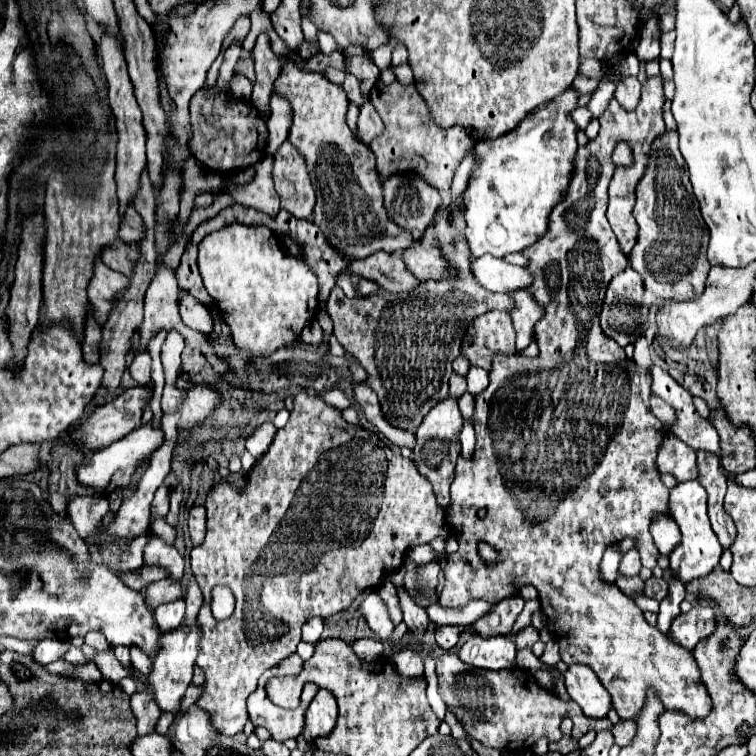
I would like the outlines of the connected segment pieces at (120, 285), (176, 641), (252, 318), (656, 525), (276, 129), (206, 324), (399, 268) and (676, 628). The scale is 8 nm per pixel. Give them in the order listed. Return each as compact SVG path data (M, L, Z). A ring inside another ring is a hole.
M102 259L94 261L94 275L88 285L88 299L96 309L96 319L98 323L106 323L110 315L110 301L114 295L128 285L128 277L106 267Z
M198 623L180 625L178 629L164 631L160 635L160 649L156 651L152 673L146 677L146 683L150 683L154 687L154 699L158 699L158 707L162 711L178 713L178 709L180 709L178 703L180 703L182 695L186 693L190 679L192 679L192 669L194 669L194 663L198 657L200 641L202 641L202 631L200 631Z
M230 223L220 231L208 233L198 245L198 269L206 291L216 301L224 321L230 325L232 335L238 339L236 345L250 351L252 357L270 355L280 347L294 345L300 341L304 325L314 319L318 309L318 279L316 275L296 257L288 255L278 241L278 235L268 227L252 227L242 223Z
M670 513L656 515L652 519L650 533L652 533L654 543L662 555L670 555L670 551L680 543L680 529Z
M272 91L270 97L270 117L268 117L268 153L276 153L276 149L286 141L288 129L292 125L292 107L284 95Z
M180 291L178 309L180 309L182 321L184 321L190 329L196 329L196 331L200 331L200 333L210 333L210 331L212 331L210 311L208 311L200 301L196 301L188 291Z
M376 251L368 259L354 259L350 263L350 271L378 283L382 289L386 289L390 293L408 293L408 291L412 291L412 287L416 287L420 283L404 267L400 253Z
M692 609L690 613L680 613L670 623L668 639L684 649L692 651L696 643L708 637L714 631L714 611L710 609Z

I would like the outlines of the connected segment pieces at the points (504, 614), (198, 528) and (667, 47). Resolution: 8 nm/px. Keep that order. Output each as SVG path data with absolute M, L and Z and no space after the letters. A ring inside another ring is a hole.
M502 599L488 615L472 623L472 631L478 631L480 635L508 635L512 631L512 615L512 601Z
M194 505L190 509L190 521L188 521L188 529L190 529L190 539L194 545L200 545L204 541L206 535L206 511L202 505Z
M668 31L668 33L662 35L662 53L660 53L660 57L670 59L672 49L674 49L674 39L676 39L676 33L674 31Z

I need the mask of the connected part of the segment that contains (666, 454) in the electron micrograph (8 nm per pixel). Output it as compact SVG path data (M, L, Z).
M672 433L664 437L660 449L658 449L658 469L660 473L668 473L676 477L678 481L688 481L696 479L698 471L694 467L694 449L686 447L678 437Z

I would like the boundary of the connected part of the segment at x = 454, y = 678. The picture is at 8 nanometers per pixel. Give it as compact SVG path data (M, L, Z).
M444 651L444 655L436 659L436 671L440 691L468 691L468 701L458 709L452 707L452 713L456 715L464 731L472 739L478 739L484 747L494 747L500 751L528 751L540 737L546 737L548 741L558 741L562 737L560 723L564 717L570 717L574 721L572 737L576 739L580 739L590 729L612 729L612 721L608 717L586 717L578 703L574 703L572 699L562 701L556 693L540 687L532 673L522 669L484 671L464 663L458 653Z

